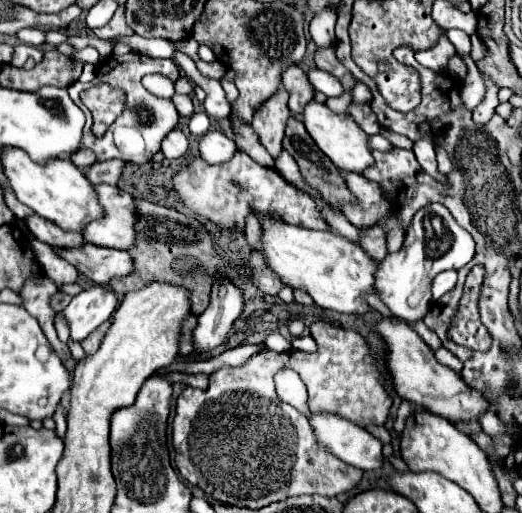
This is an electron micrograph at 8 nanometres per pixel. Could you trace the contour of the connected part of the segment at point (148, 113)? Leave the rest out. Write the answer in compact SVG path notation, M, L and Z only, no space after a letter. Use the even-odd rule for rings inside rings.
M127 53L123 57L109 57L105 59L105 63L101 63L101 67L97 69L97 75L91 83L81 83L81 81L75 81L69 85L69 95L71 99L83 109L86 116L85 131L83 131L83 139L85 139L85 147L93 149L97 159L99 161L109 161L109 159L125 159L127 163L137 163L137 165L143 165L147 161L151 161L151 157L159 151L159 145L161 141L165 139L165 135L169 131L173 131L179 123L179 113L173 105L171 99L161 99L161 97L155 97L153 93L149 93L141 79L149 73L161 73L169 79L177 79L179 77L179 67L175 65L173 59L151 59L147 55L137 55L137 53ZM93 83L109 83L111 87L115 89L121 89L125 93L125 109L121 113L121 117L115 119L115 123L107 129L105 135L101 137L94 137L91 132L92 126L92 114L79 99L79 93L89 89Z

